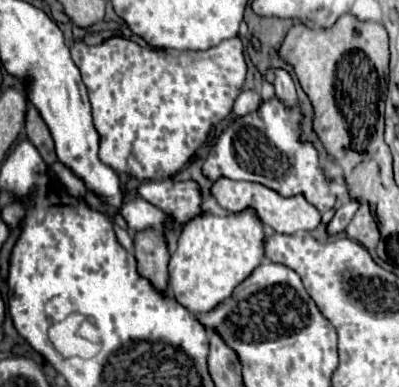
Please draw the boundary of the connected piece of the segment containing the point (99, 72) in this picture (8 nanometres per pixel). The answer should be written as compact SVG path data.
M109 37L101 45L85 45L83 41L77 41L71 47L71 57L81 69L83 83L89 91L95 129L101 135L101 161L113 171L131 175L139 181L169 179L181 171L181 167L205 143L209 129L229 115L247 73L239 37L221 41L207 51L149 49L125 37Z

